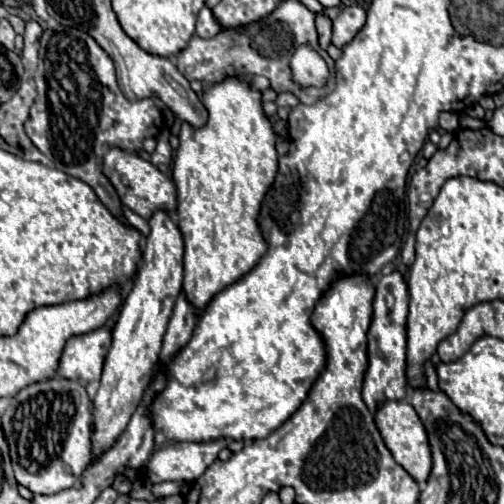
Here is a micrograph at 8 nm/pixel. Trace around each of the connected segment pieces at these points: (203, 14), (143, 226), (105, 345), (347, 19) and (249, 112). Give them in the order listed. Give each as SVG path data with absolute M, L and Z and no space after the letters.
M204 7L204 9L198 13L196 35L198 35L198 37L204 37L204 39L210 39L210 37L214 37L220 29L222 29L222 27L220 27L220 23L216 21L216 17L212 15L212 9L210 9L210 7Z
M124 207L124 215L126 215L126 219L128 219L128 223L132 225L132 227L136 227L144 237L150 233L150 227L148 227L148 223L140 217L140 215L136 215L136 213L132 213L132 211L128 211L126 207Z
M96 329L84 335L70 337L58 367L58 375L66 379L76 379L82 383L98 381L102 375L104 357L110 349L112 333L110 329Z
M346 7L336 19L334 19L334 35L332 43L336 47L344 47L354 39L354 35L364 27L366 23L366 9L362 7Z
M228 77L222 83L206 87L202 103L208 109L208 123L196 131L182 123L178 135L180 147L174 157L172 173L178 191L178 229L184 237L184 295L198 311L202 311L224 287L252 271L266 253L268 245L262 237L258 215L262 199L272 187L278 171L278 155L274 147L276 133L262 111L260 93L252 91L246 79Z

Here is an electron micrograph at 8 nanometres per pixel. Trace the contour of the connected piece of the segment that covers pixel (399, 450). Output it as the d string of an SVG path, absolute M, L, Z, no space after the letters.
M382 401L374 413L374 421L394 461L402 465L418 483L426 483L426 477L430 475L432 457L426 431L422 429L420 417L414 413L414 407L408 401Z

